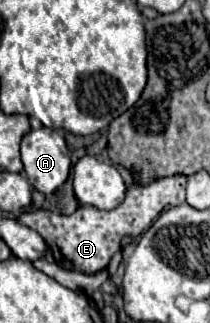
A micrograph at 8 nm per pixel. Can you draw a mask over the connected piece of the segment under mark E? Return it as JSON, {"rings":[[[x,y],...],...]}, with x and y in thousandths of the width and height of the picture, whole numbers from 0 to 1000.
{"rings":[[[833,539],[814,551],[748,551],[710,570],[671,570],[652,551],[633,551],[633,570],[595,594],[595,619],[538,644],[529,656],[471,650],[443,638],[376,638],[348,663],[252,663],[233,650],[119,650],[81,669],[90,693],[119,693],[138,706],[167,706],[214,743],[243,780],[290,780],[290,799],[338,817],[367,842],[395,848],[452,848],[519,824],[548,780],[576,774],[576,743],[595,731],[624,731],[652,743],[690,712],[719,706],[738,675],[767,663],[786,638],[852,638],[881,625],[881,570],[890,545]]]}

